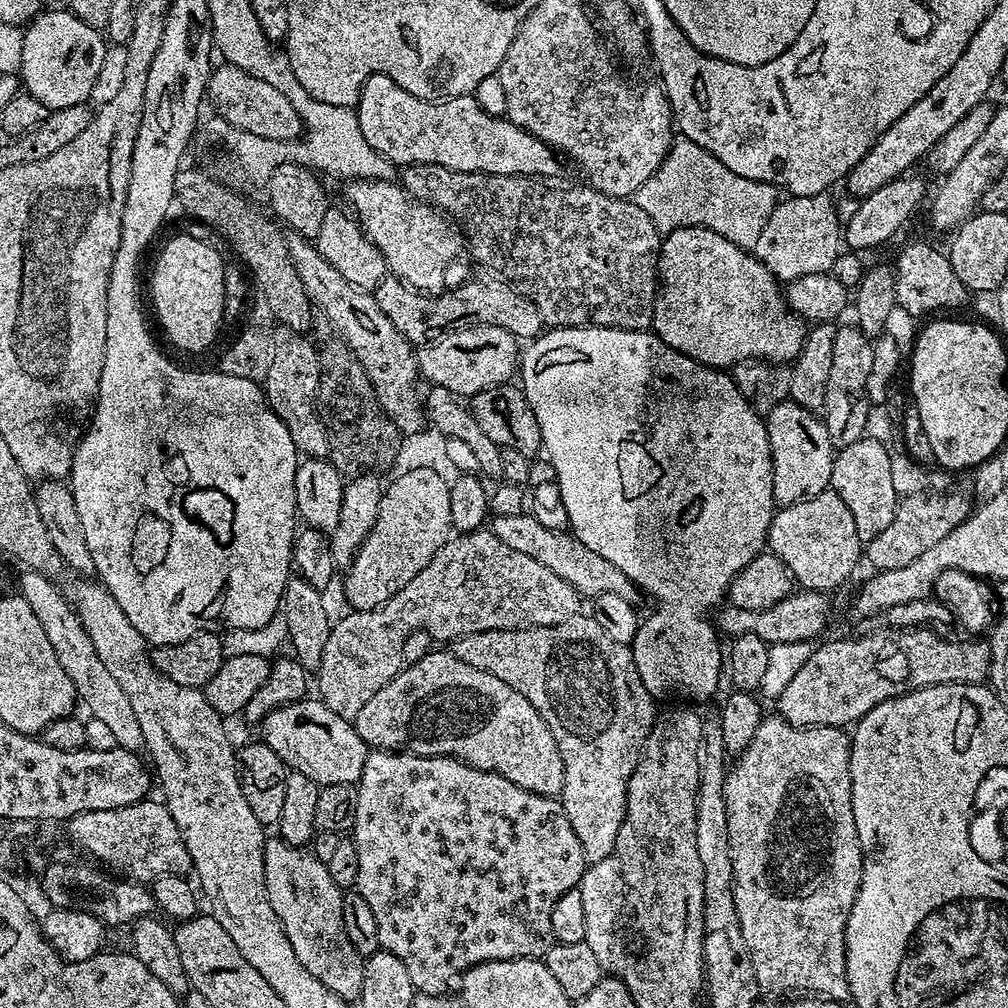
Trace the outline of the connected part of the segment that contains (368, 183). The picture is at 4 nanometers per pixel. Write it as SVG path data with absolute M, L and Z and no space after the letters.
M349 180L343 188L347 207L354 213L368 241L380 251L387 271L395 279L428 294L445 287L444 264L458 259L460 248L462 252L461 233L452 229L453 221L445 213L412 199L392 180Z

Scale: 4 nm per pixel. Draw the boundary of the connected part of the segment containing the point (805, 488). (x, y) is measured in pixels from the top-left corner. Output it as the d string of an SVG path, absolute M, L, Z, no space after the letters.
M789 398L778 406L774 406L774 410L770 410L766 414L764 425L766 426L766 434L770 438L770 454L772 455L773 505L777 509L794 506L798 502L806 502L818 494L829 491L832 482L834 449L823 419L817 413L809 411L808 408L798 406Z

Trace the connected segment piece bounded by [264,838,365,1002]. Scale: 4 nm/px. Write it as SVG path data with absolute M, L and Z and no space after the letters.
M268 838L264 841L264 881L266 882L266 894L270 906L274 906L274 914L278 914L278 922L282 922L282 930L286 930L286 938L290 938L290 946L294 946L294 954L298 954L298 962L322 982L334 994L338 994L343 1000L355 1001L362 990L362 970L365 957L350 946L350 938L346 938L346 926L342 926L342 898L344 892L330 878L328 865L313 856L311 851L304 848L290 846L285 840Z

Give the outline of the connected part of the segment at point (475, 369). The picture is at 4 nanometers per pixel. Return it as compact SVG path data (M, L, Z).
M469 324L451 329L421 347L416 352L416 364L429 385L450 390L457 398L471 398L487 388L509 383L517 375L522 348L516 344L518 337L502 330L502 326Z

